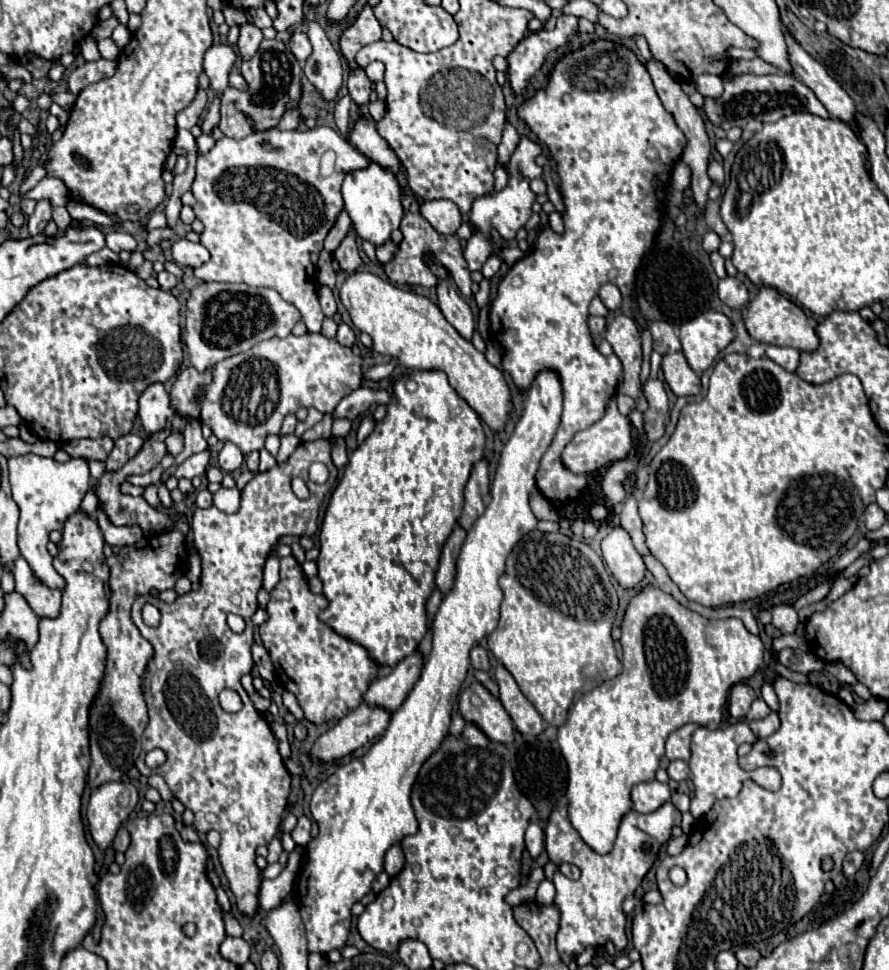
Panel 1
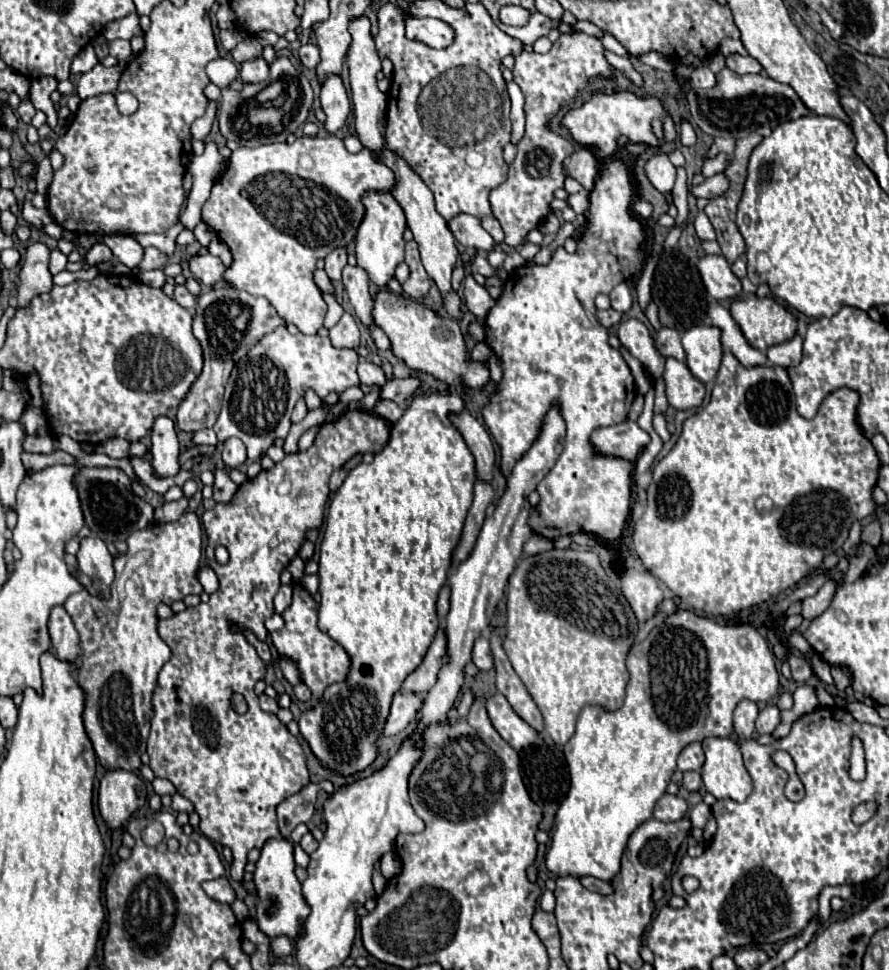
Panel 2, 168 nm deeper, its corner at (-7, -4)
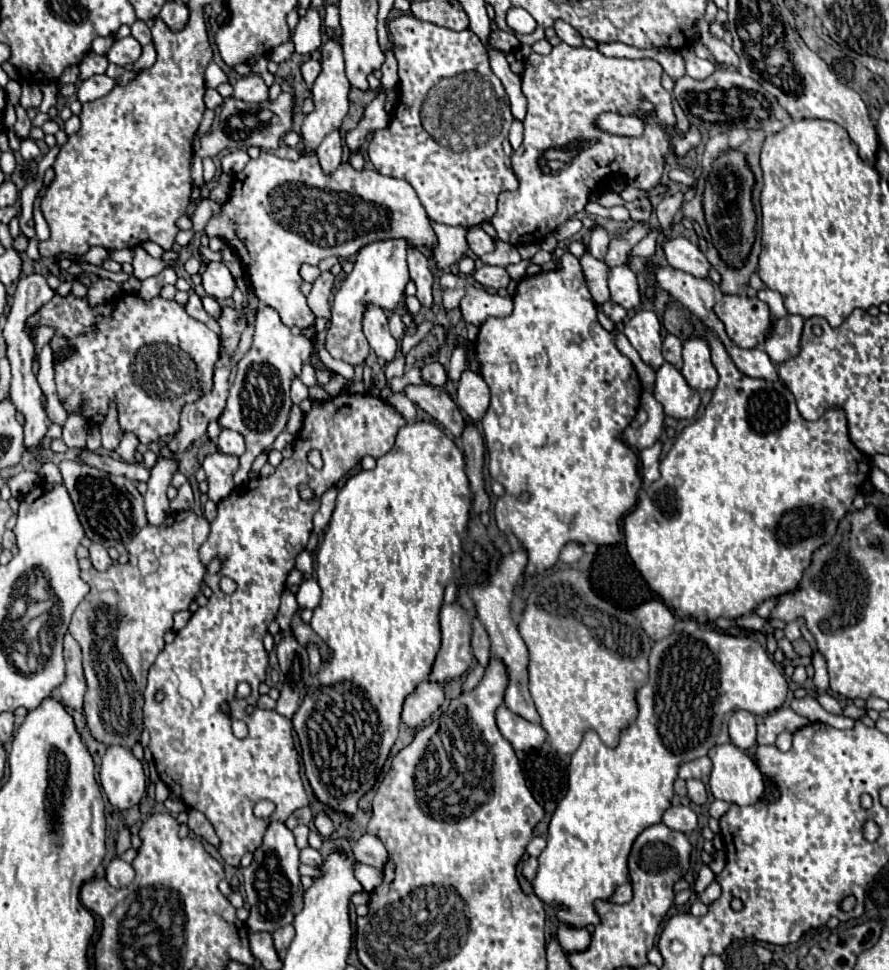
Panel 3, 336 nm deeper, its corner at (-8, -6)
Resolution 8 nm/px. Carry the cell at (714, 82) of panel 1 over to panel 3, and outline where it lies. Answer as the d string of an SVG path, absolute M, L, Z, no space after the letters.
M691 47L691 49L683 49L681 55L685 55L685 67L687 67L687 75L689 75L689 77L703 81L703 79L707 79L707 77L713 75L715 65L713 65L711 61L699 59L699 57L695 55L693 47Z

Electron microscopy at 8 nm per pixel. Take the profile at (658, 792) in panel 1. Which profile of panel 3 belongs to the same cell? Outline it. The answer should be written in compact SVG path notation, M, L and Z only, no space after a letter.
M671 805L663 815L663 823L669 829L681 831L681 833L691 833L697 827L697 815L685 805Z

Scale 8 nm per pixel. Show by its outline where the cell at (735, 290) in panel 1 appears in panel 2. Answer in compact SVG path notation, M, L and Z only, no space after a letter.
M702 255L696 263L706 293L712 299L734 299L742 295L740 279L732 273L728 261L720 255Z

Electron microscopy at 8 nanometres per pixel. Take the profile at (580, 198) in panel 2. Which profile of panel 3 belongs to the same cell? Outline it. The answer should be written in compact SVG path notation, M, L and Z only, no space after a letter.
M595 223L593 229L591 229L591 241L589 241L589 253L595 257L595 259L603 259L605 253L609 249L609 235L607 231Z

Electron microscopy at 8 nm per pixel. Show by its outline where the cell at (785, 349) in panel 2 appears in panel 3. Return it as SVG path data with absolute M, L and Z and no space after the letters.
M785 315L775 323L771 335L763 343L763 349L775 365L785 363L787 359L793 359L799 353L801 333L803 319L799 315Z

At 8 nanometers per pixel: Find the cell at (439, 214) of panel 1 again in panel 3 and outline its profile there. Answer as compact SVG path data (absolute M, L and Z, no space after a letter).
M479 225L467 229L467 243L469 243L469 249L471 249L477 257L481 257L481 255L485 255L485 253L491 253L491 251L495 249L493 239L491 239Z

